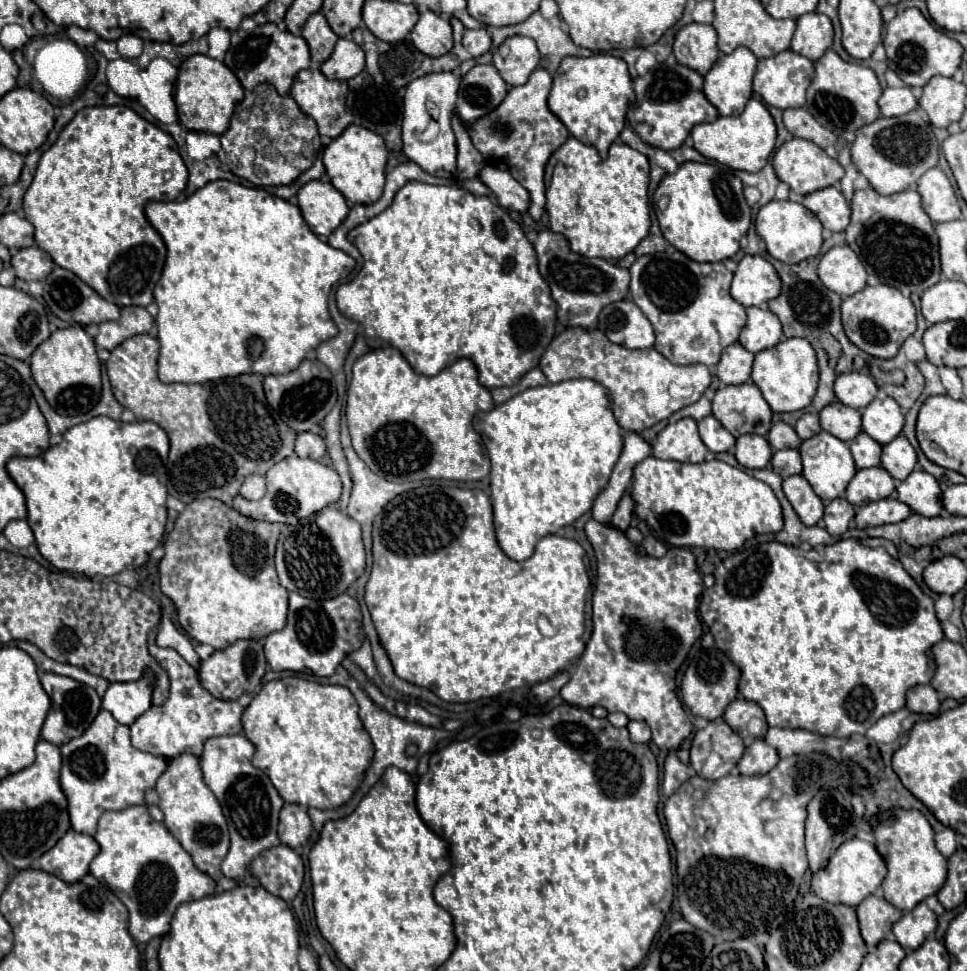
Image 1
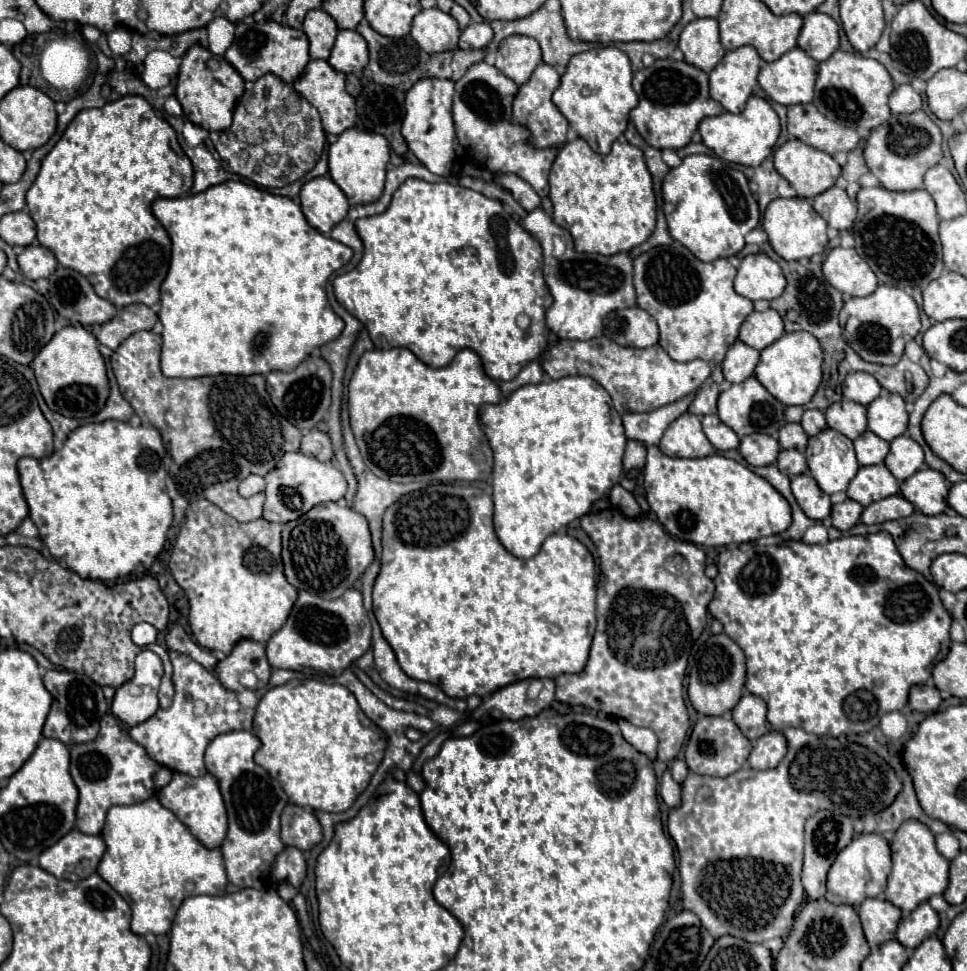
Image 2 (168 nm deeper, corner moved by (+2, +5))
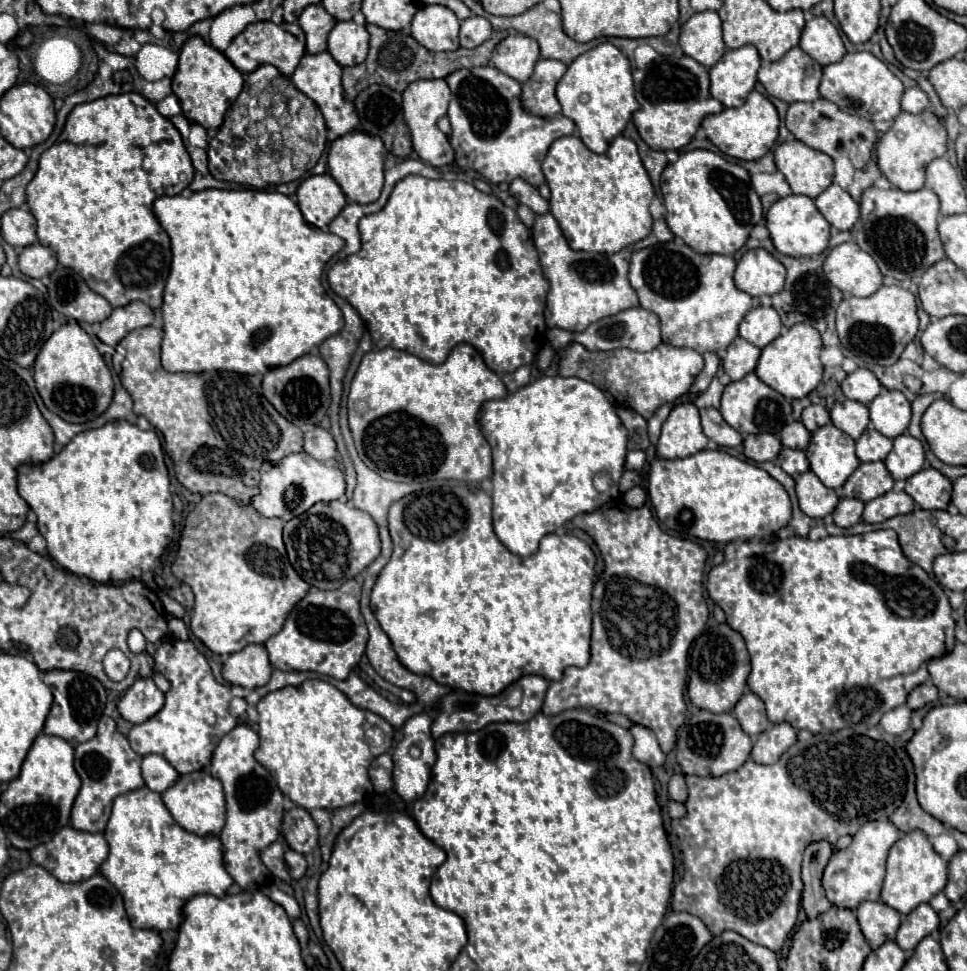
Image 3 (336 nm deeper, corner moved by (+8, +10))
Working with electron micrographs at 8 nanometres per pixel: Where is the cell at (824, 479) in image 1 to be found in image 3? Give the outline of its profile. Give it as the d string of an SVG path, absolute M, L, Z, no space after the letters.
M827 424L811 436L807 448L811 470L827 488L839 488L855 472L861 460L855 454L855 440L843 430Z

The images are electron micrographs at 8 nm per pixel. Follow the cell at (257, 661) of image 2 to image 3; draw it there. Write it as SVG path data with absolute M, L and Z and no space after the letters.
M249 644L241 652L231 654L223 664L223 678L233 686L259 688L265 686L271 678L271 664L267 650L261 644Z

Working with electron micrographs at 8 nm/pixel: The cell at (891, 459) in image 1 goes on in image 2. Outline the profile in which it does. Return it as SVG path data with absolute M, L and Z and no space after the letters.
M899 435L891 441L885 465L899 481L905 481L923 465L923 449L909 435Z

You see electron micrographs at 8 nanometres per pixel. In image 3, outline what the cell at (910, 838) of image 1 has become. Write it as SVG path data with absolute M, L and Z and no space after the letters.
M909 832L903 834L889 850L881 902L895 908L899 914L909 914L919 904L929 902L937 892L941 892L945 884L947 884L947 862L935 852L935 848L931 848L923 832Z

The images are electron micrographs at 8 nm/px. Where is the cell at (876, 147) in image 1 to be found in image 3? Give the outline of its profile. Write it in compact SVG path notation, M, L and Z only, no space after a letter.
M925 110L921 114L901 112L891 130L877 142L877 164L881 172L887 176L891 184L899 190L915 192L921 190L925 184L925 168L931 160L941 158L947 152L947 130L941 120L931 112Z

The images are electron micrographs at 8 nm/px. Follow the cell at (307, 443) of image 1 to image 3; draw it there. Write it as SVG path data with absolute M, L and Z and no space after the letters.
M317 426L315 430L305 434L305 452L319 462L327 462L327 460L335 458L335 454L337 454L335 440L327 430Z

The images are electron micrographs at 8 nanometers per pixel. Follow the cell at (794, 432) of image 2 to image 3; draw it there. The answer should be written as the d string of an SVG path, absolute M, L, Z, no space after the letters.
M791 422L781 432L781 442L785 448L807 450L809 440L811 440L811 432L801 422Z

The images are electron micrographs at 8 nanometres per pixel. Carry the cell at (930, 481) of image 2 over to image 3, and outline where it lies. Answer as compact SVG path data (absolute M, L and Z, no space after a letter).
M923 468L907 480L905 492L925 510L947 510L951 502L951 480L935 468Z

